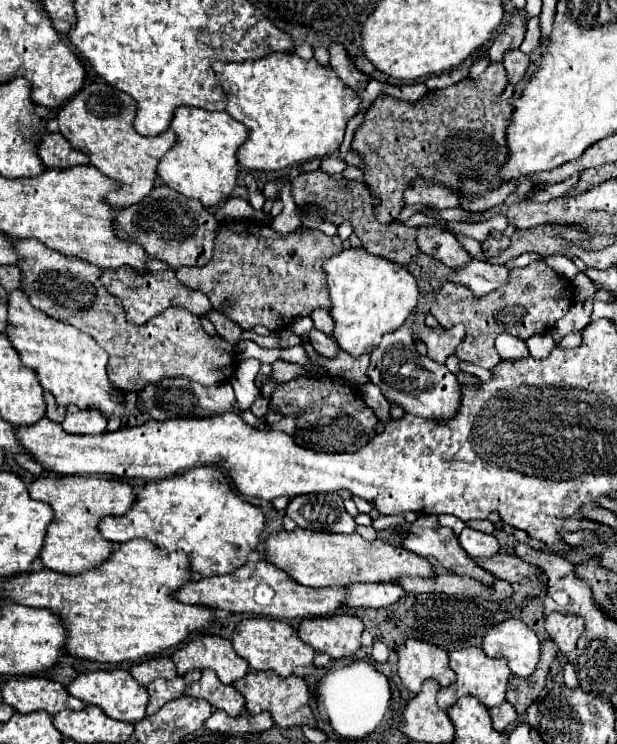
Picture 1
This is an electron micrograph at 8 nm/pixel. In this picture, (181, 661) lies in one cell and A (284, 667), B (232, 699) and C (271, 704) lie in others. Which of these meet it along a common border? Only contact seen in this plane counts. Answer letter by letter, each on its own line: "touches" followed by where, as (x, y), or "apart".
A: touches (239, 655)
B: touches (217, 676)
C: touches (240, 677)

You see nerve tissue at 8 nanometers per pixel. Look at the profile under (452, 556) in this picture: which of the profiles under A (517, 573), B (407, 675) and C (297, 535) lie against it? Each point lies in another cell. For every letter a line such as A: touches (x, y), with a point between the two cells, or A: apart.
A: touches (484, 568)
B: apart
C: touches (415, 553)

